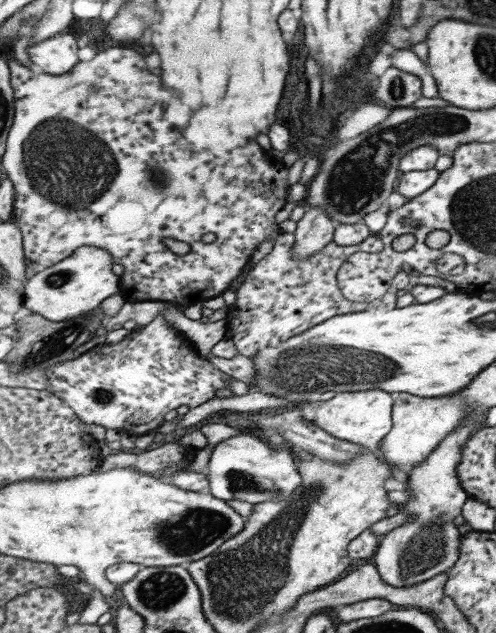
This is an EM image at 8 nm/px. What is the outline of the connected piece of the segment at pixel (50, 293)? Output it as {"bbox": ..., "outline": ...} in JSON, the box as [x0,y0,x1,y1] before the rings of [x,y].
{"bbox":[21,246,120,322],"outline":[[[81,246],[69,258],[48,268],[40,268],[26,280],[21,305],[49,322],[71,320],[96,309],[108,296],[119,293],[120,278],[112,273],[113,263],[104,250]]]}

